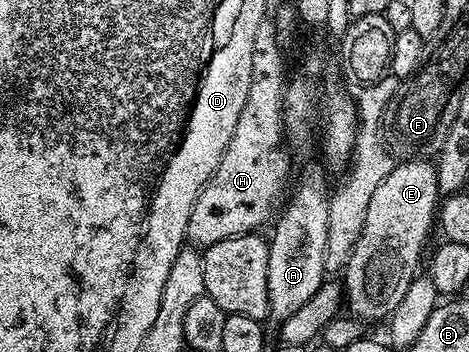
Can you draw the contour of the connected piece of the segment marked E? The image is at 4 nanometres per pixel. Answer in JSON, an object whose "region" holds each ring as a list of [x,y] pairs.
{"region":[[[404,159],[393,164],[390,175],[378,183],[374,196],[370,198],[370,207],[366,211],[366,223],[362,225],[362,235],[350,255],[348,264],[342,270],[342,297],[351,316],[365,322],[383,322],[392,316],[394,307],[402,303],[406,287],[418,276],[416,269],[420,265],[420,255],[428,236],[434,233],[434,222],[438,217],[438,202],[442,194],[438,187],[438,175],[435,164],[428,159]]]}

